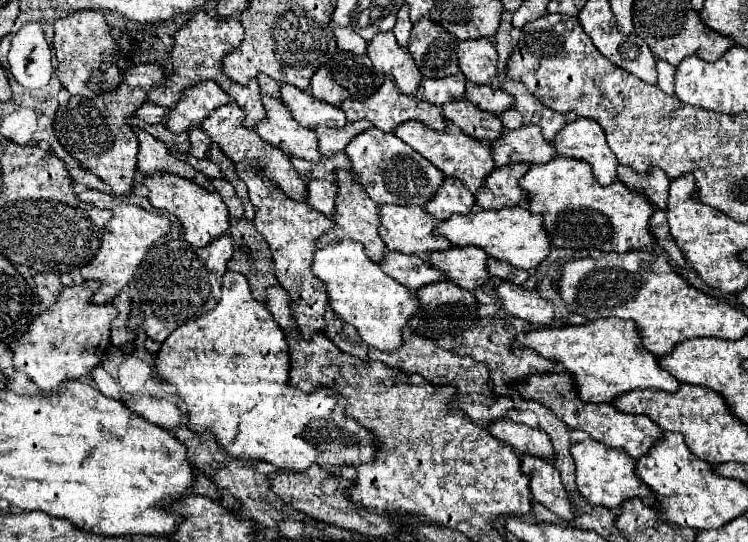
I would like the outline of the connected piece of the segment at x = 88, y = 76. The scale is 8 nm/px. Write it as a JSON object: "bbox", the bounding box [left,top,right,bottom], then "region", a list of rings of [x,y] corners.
{"bbox":[52,10,122,98],"region":[[[78,10],[74,14],[68,14],[66,18],[58,18],[54,22],[52,48],[56,50],[58,60],[56,76],[70,94],[94,98],[98,94],[114,90],[122,80],[120,68],[112,62],[114,58],[118,58],[118,44],[108,36],[108,26],[102,12],[98,10]]]}

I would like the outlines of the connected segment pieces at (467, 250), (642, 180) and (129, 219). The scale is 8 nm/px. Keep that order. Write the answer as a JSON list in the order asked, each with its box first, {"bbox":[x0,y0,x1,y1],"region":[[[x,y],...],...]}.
[{"bbox":[426,246,488,290],"region":[[[456,246],[442,252],[432,252],[426,262],[440,270],[450,282],[464,290],[476,290],[488,282],[486,252],[476,246]]]},{"bbox":[616,166,670,210],"region":[[[618,166],[616,176],[630,190],[644,194],[650,200],[650,204],[654,204],[654,208],[666,210],[670,178],[662,174],[662,170],[650,170],[646,174],[638,174],[634,170],[628,170],[628,166]]]},{"bbox":[78,190,170,304],"region":[[[84,190],[84,192],[78,194],[78,200],[86,202],[86,204],[92,204],[96,208],[108,208],[108,210],[112,210],[112,218],[106,224],[106,230],[104,230],[98,254],[86,266],[80,268],[80,274],[82,274],[84,280],[98,280],[100,282],[100,288],[92,294],[90,302],[92,304],[106,304],[120,290],[124,290],[130,284],[130,280],[134,278],[140,262],[144,260],[144,256],[148,252],[148,248],[158,238],[162,238],[162,236],[168,234],[170,220],[164,214],[148,212],[148,210],[138,208],[134,204],[126,204],[120,198],[108,196],[104,192],[100,192],[100,190]]]}]

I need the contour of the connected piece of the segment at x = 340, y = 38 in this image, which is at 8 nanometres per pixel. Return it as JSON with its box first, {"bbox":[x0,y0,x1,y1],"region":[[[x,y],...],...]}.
{"bbox":[334,26,366,54],"region":[[[336,26],[334,28],[334,38],[336,38],[338,50],[352,52],[352,54],[366,54],[366,42],[358,34],[354,34],[354,30]]]}

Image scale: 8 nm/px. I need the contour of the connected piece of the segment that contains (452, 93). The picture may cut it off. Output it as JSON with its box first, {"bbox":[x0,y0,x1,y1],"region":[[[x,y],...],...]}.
{"bbox":[414,74,466,106],"region":[[[456,74],[456,76],[448,76],[448,78],[438,78],[438,80],[424,80],[416,88],[414,98],[442,106],[446,102],[462,100],[464,90],[466,90],[466,78],[464,78],[464,74]]]}

